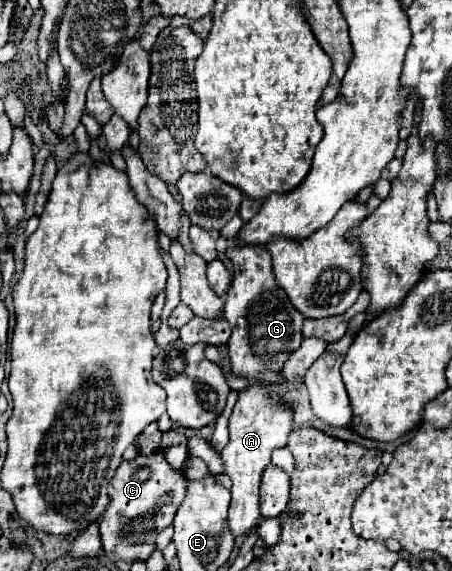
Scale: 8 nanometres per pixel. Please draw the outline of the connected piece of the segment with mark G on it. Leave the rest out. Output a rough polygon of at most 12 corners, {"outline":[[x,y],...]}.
{"outline":[[227,245],[229,359],[273,379],[301,345],[303,315],[265,247]]}

